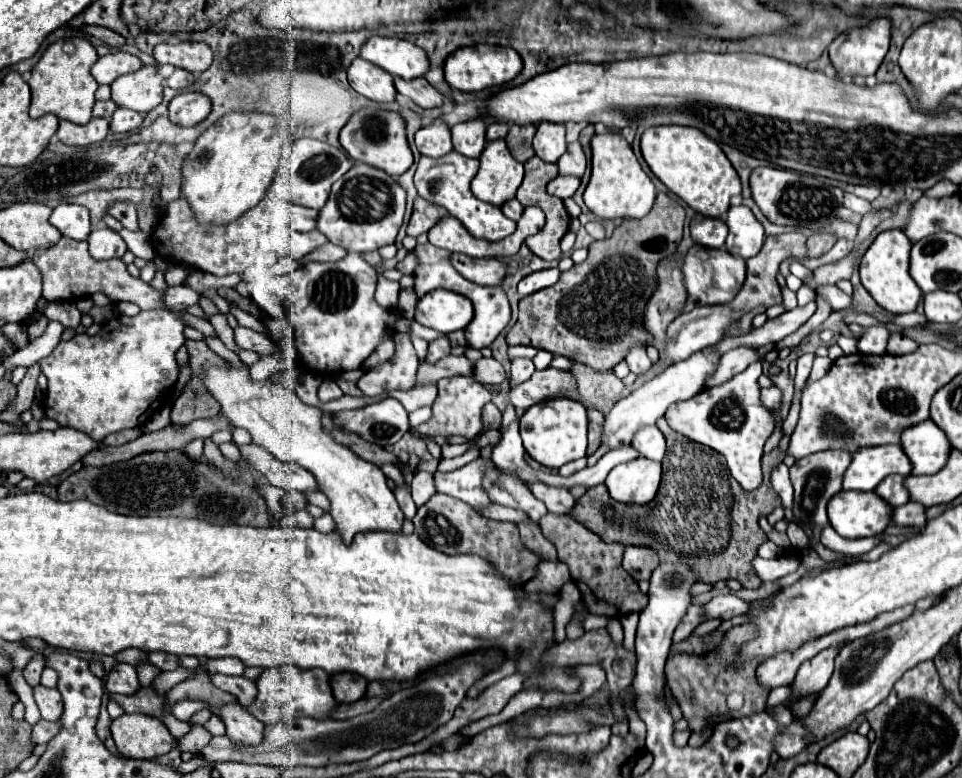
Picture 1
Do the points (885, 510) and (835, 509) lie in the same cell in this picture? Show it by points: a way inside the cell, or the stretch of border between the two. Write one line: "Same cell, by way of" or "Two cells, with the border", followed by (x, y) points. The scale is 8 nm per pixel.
Same cell, by way of (878, 508), (870, 511), (841, 517)

